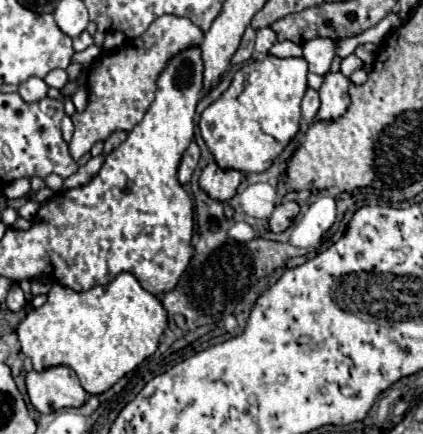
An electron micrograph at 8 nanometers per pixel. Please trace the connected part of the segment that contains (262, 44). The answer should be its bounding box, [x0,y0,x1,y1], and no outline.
[256,28,276,54]

